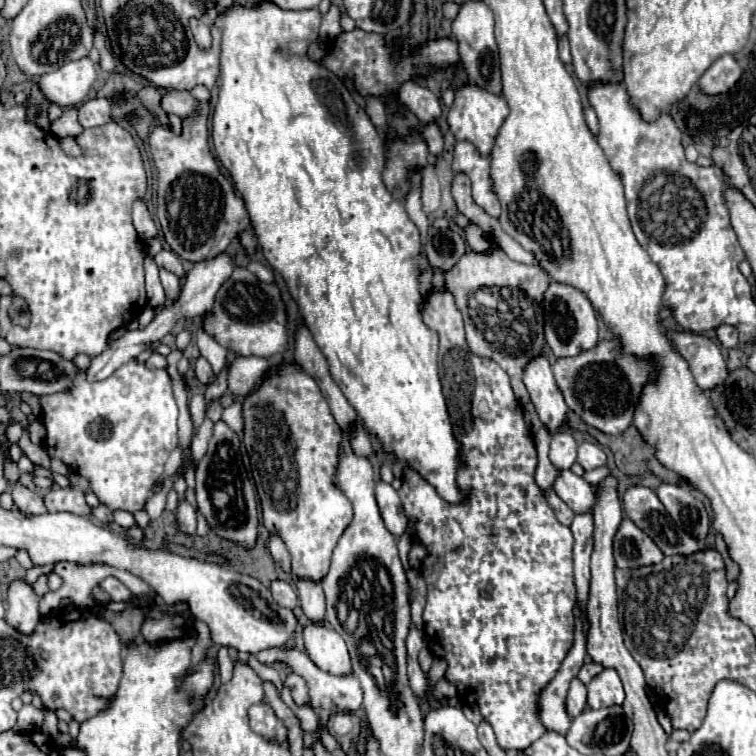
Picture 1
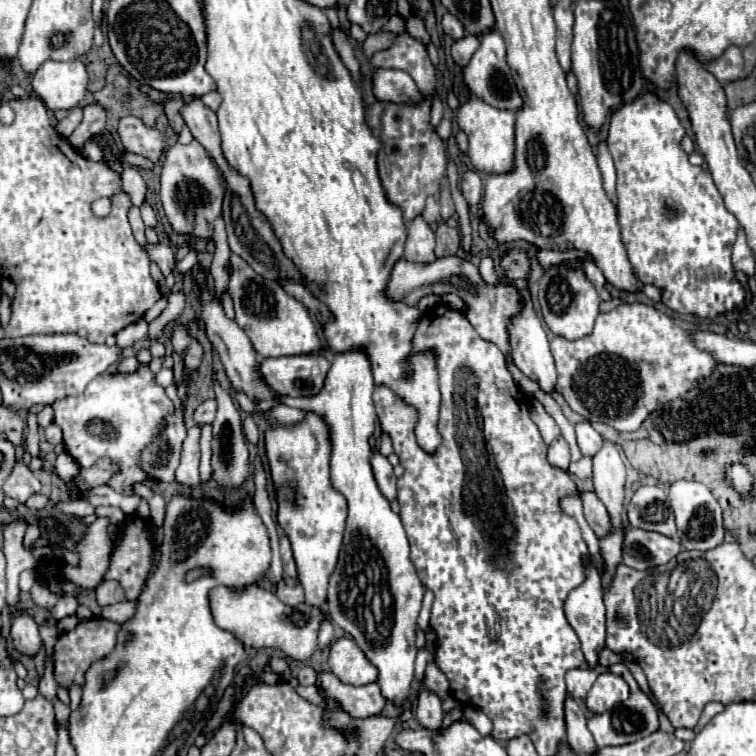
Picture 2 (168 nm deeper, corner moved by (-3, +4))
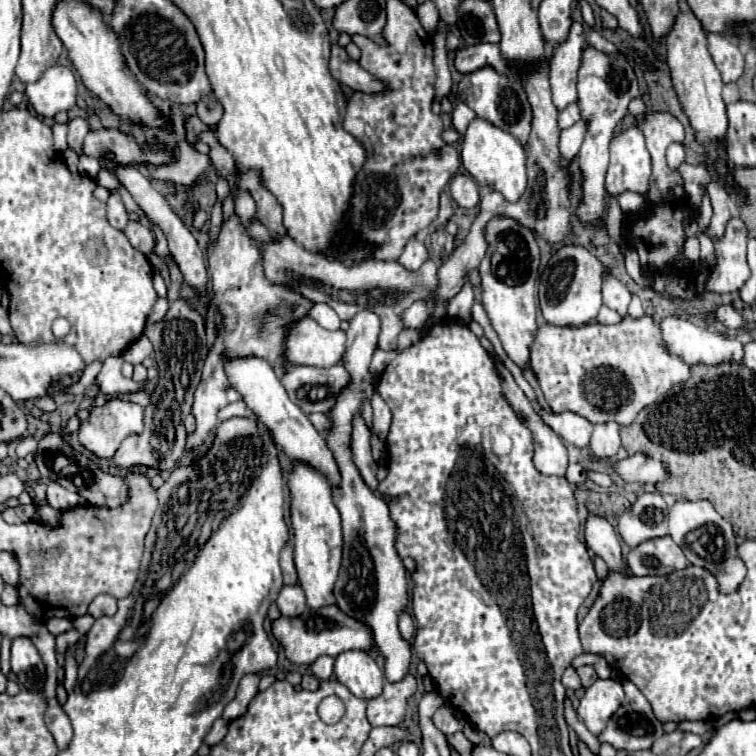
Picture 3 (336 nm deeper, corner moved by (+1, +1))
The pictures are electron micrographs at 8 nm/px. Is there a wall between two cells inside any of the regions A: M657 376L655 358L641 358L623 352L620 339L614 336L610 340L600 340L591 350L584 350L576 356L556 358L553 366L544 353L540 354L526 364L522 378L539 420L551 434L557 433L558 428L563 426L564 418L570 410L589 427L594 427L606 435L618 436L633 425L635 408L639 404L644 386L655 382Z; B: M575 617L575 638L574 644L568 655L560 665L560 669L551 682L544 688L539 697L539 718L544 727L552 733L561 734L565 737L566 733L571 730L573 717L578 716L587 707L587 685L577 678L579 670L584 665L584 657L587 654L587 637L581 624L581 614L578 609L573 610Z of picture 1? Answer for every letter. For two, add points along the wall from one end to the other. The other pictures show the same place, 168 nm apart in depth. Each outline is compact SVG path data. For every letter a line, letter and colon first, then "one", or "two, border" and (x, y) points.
A: two, border (551, 366), (557, 388), (569, 409)
B: two, border (576, 677), (569, 682), (566, 693), (566, 710), (572, 717)

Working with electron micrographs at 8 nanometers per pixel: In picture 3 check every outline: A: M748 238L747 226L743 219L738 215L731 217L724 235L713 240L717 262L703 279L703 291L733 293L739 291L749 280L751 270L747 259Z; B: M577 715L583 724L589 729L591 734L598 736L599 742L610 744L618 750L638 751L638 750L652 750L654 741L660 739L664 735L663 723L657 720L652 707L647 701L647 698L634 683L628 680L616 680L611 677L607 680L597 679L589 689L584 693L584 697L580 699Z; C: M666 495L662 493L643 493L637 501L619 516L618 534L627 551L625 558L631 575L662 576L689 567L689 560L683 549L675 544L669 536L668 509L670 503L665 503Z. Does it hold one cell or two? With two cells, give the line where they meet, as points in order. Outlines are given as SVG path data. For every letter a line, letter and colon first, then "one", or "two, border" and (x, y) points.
A: one
B: two, border (622, 681), (623, 701), (611, 715), (598, 736)
C: two, border (668, 536), (651, 538), (633, 548), (627, 549)

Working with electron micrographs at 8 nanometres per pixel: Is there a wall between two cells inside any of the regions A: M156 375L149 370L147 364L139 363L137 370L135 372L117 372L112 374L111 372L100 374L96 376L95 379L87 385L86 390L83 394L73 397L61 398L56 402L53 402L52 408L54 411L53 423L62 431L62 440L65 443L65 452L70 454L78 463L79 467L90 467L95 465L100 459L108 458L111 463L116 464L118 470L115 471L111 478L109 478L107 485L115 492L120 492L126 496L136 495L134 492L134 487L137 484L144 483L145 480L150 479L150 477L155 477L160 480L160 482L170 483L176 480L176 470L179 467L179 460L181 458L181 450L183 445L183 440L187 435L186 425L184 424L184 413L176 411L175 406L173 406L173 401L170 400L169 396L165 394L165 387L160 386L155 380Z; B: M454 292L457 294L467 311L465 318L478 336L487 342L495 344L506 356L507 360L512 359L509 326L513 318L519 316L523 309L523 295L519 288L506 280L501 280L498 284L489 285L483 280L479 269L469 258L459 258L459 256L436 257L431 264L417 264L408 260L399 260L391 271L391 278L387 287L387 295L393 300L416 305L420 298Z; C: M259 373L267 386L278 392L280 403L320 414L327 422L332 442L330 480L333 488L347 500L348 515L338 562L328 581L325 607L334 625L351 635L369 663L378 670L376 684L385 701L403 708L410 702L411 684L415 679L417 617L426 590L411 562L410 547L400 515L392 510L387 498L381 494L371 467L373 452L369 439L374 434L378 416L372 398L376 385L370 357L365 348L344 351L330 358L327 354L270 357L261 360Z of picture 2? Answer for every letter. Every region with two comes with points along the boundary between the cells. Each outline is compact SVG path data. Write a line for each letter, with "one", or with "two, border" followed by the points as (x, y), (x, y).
A: two, border (175, 411), (167, 418), (167, 424), (161, 432), (141, 454), (139, 464), (150, 476)
B: one
C: two, border (330, 358), (329, 368), (322, 387), (315, 394), (309, 396), (278, 395)

